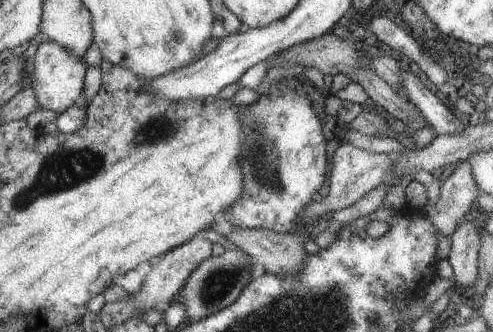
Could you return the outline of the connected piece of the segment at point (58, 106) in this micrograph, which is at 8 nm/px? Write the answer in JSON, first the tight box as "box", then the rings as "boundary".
{"box":[30,38,87,115],"boundary":[[[46,38],[38,46],[34,58],[34,71],[30,75],[31,87],[35,90],[36,100],[42,109],[54,110],[59,115],[74,105],[84,92],[84,75],[87,67],[85,60],[78,58],[72,50]]]}

